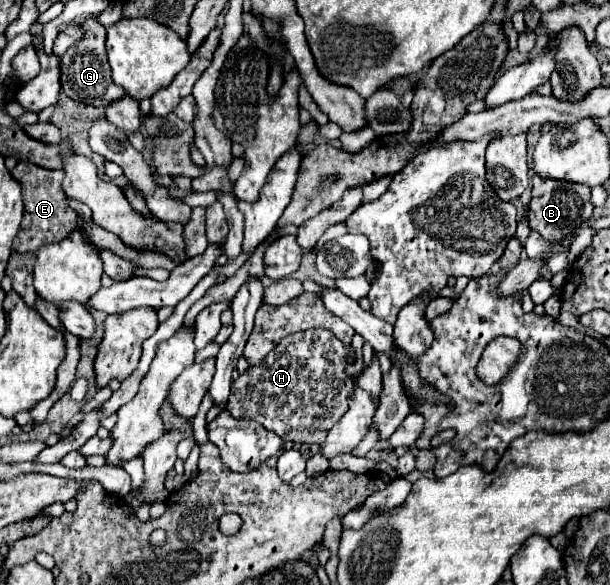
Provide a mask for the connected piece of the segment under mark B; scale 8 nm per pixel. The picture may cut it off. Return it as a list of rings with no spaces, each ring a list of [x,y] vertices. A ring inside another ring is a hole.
[[[538,175],[532,177],[532,201],[528,223],[530,229],[540,233],[546,241],[560,241],[580,225],[584,225],[592,217],[592,203],[590,203],[590,189],[586,185],[566,183],[566,181],[552,181],[542,179]]]

